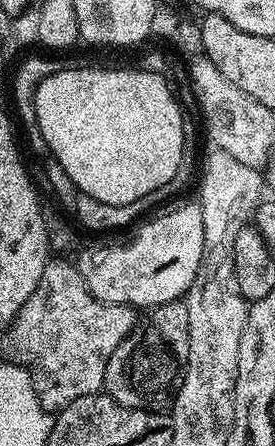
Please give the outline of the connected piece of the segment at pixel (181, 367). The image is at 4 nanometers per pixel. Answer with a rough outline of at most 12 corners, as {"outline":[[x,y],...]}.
{"outline":[[186,301],[154,307],[109,356],[103,390],[134,410],[175,401]]}

